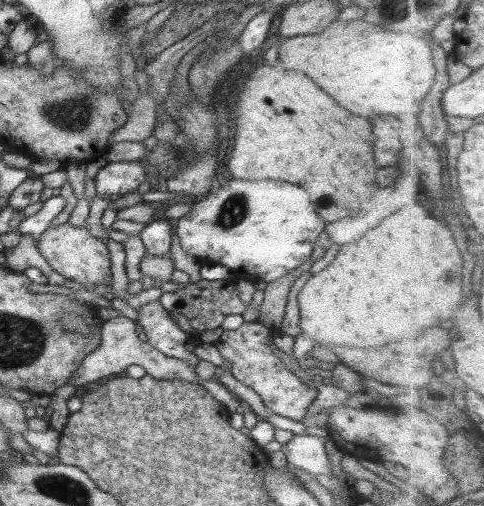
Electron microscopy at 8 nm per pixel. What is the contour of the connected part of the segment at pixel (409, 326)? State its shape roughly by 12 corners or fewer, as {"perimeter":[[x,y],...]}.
{"perimeter":[[424,200],[296,296],[303,336],[375,348],[453,320],[463,256]]}

